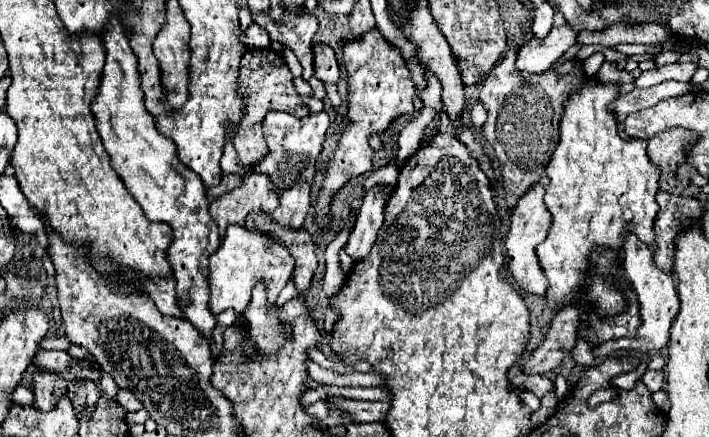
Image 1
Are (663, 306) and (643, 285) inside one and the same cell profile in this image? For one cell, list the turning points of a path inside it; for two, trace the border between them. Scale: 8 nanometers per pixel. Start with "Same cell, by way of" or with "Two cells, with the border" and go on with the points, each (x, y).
Same cell, by way of (649, 296)

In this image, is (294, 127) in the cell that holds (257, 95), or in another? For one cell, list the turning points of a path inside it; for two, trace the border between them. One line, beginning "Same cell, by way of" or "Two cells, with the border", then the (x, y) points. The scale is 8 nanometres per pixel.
Two cells, with the border (255, 166), (270, 154), (268, 142), (261, 130), (262, 121), (267, 113), (270, 111), (286, 112), (297, 118), (307, 117), (311, 113)

